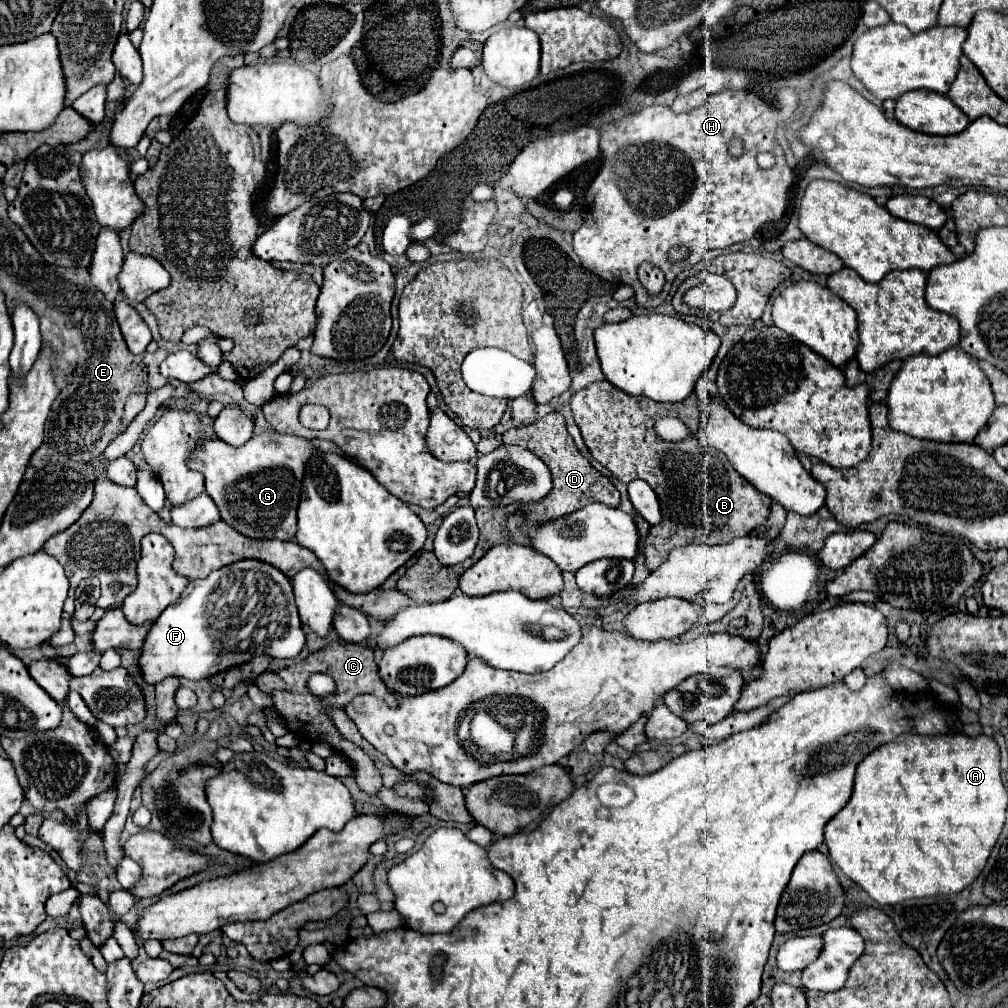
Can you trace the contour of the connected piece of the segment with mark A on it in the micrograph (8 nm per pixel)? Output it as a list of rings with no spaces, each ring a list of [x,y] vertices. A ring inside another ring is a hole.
[[[907,732],[859,762],[851,800],[825,826],[827,854],[847,878],[883,906],[909,898],[957,894],[983,870],[1001,834],[1005,810],[1007,790],[1001,782],[999,746],[993,738],[985,734],[969,738],[963,734],[921,736]]]

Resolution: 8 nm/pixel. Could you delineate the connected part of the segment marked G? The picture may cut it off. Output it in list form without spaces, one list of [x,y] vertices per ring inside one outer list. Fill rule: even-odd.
[[[277,432],[253,436],[239,448],[203,434],[201,444],[187,460],[187,466],[205,476],[205,492],[215,500],[221,520],[231,528],[247,538],[293,540],[303,470],[315,450],[317,448],[303,438]]]

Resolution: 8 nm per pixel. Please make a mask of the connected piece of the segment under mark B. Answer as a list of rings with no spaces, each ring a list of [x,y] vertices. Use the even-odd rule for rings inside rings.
[[[603,380],[573,394],[571,410],[593,458],[625,484],[639,476],[655,488],[661,500],[663,520],[651,526],[643,546],[649,570],[659,568],[675,546],[727,544],[737,536],[751,534],[751,530],[767,522],[771,498],[753,488],[731,466],[727,456],[699,442],[699,398],[695,392],[679,404],[661,404],[645,396],[629,396]],[[665,416],[679,418],[689,428],[689,436],[679,442],[667,442],[657,436],[655,422]]]

